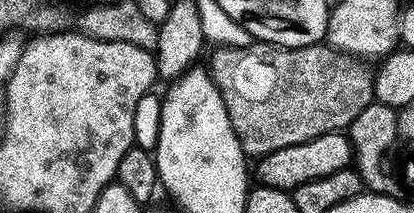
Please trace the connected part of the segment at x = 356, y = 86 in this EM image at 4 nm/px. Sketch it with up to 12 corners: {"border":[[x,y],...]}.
{"border":[[329,44],[218,48],[248,156],[345,131],[374,70]]}

